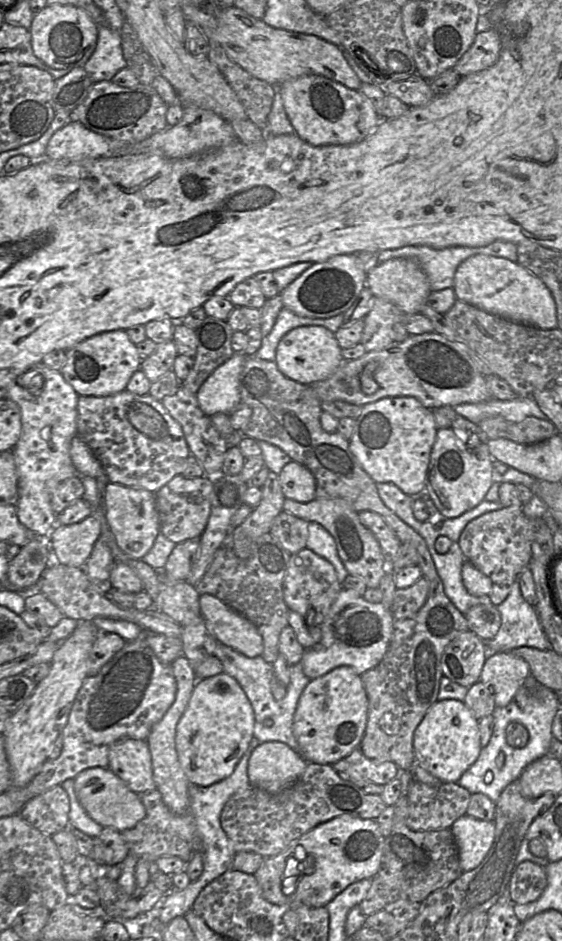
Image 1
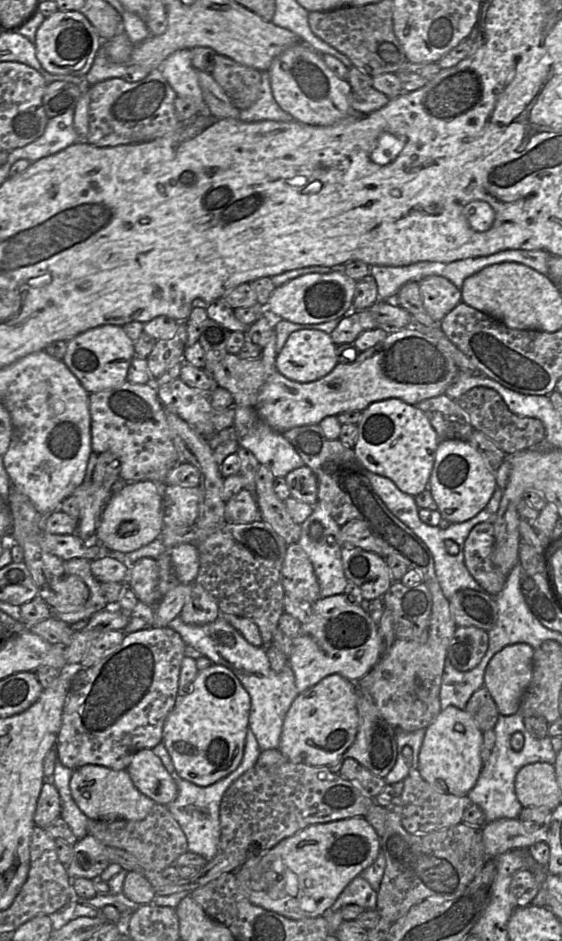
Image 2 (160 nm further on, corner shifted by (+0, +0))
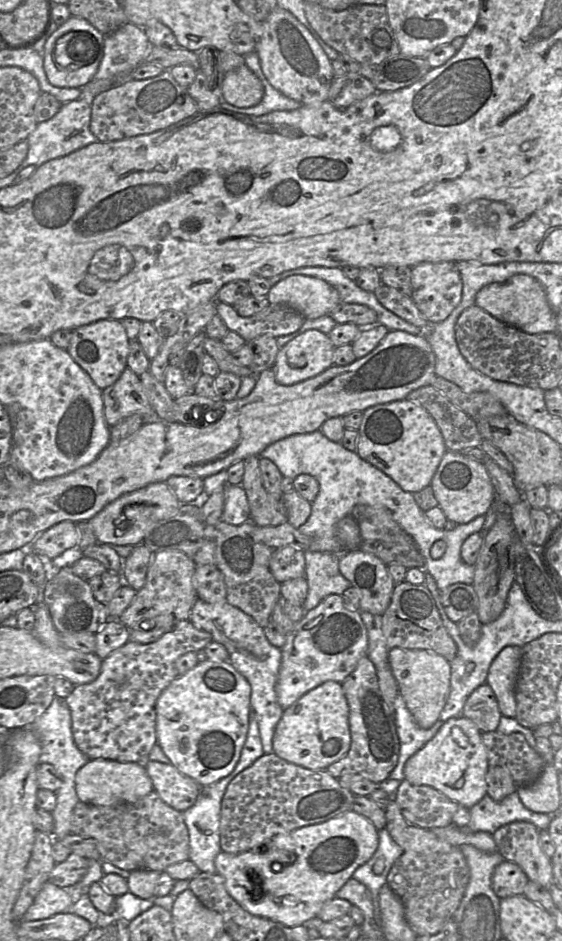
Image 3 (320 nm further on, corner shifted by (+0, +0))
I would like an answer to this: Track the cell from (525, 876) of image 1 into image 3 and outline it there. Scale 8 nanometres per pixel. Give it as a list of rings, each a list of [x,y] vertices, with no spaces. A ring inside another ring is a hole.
[[[507,860],[496,866],[492,875],[492,889],[500,898],[523,895],[529,879],[515,863]]]

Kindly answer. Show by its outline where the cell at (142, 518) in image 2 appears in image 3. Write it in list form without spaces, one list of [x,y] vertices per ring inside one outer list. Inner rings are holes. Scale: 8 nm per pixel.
[[[165,482],[152,483],[120,496],[91,518],[88,524],[98,543],[137,546],[142,544],[155,523],[174,515],[180,505],[181,503]]]

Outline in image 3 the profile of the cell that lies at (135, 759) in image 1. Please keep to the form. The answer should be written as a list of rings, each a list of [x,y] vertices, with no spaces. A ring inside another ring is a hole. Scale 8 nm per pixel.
[[[147,760],[144,767],[153,784],[153,791],[167,805],[183,813],[195,804],[202,787],[196,781],[170,763]]]

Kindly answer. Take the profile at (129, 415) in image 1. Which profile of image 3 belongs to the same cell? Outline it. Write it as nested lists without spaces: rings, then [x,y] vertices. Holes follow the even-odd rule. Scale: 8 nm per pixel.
[[[128,366],[113,385],[102,390],[102,397],[110,428],[133,414],[141,415],[144,423],[157,419],[140,377]]]

